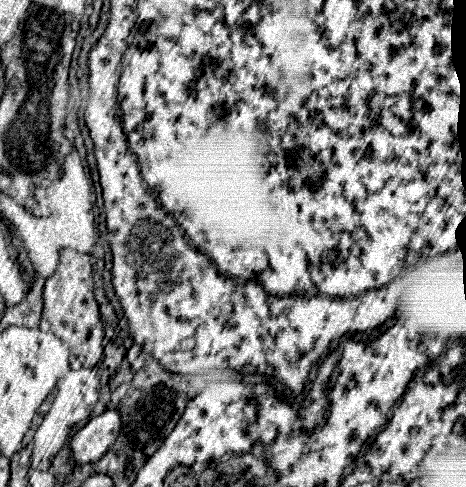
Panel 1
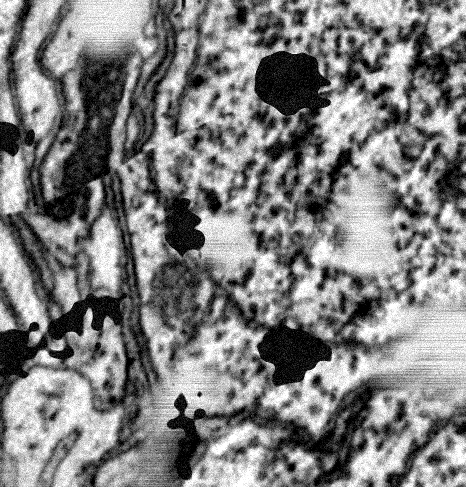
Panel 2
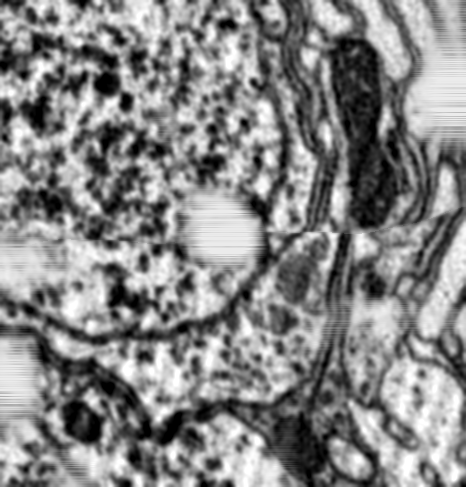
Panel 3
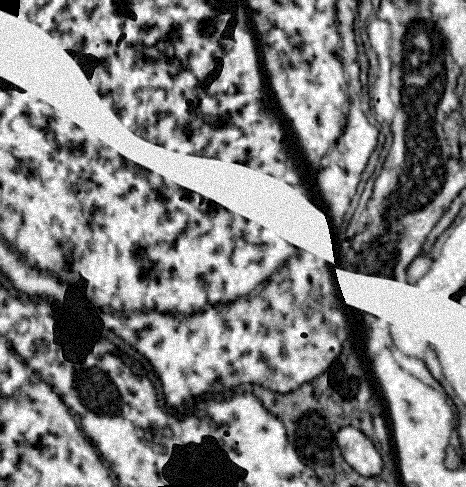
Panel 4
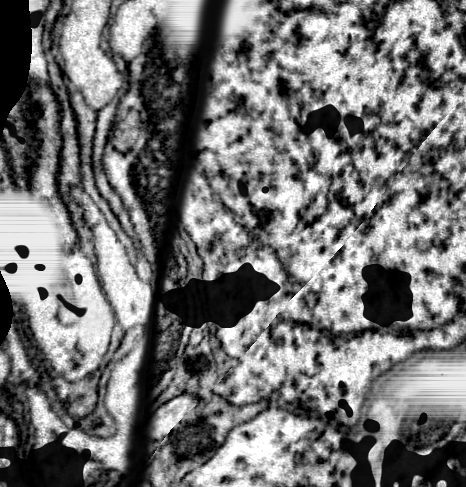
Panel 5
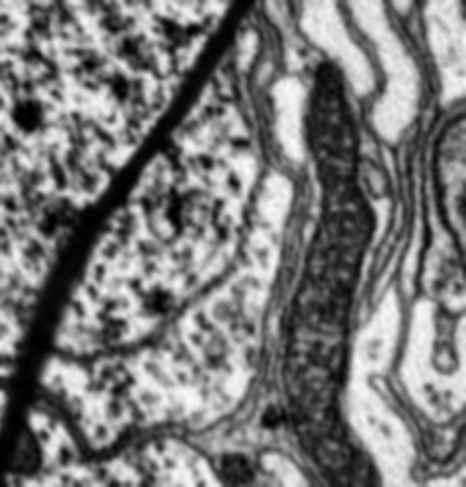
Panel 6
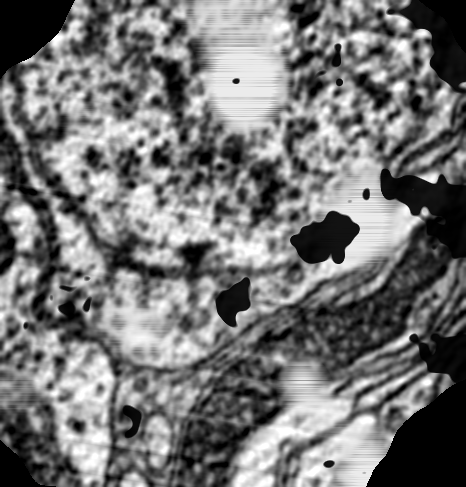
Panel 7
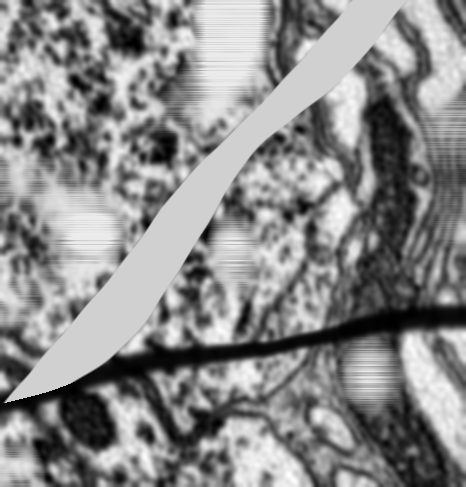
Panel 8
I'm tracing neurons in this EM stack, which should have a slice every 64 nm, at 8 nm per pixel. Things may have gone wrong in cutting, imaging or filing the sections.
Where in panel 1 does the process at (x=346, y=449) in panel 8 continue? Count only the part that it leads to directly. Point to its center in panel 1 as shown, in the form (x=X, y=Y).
(x=90, y=445)

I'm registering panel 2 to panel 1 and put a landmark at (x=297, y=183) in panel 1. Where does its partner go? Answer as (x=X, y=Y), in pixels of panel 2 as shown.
(x=326, y=232)

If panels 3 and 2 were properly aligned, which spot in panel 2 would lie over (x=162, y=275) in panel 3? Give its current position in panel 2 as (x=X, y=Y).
(x=309, y=282)

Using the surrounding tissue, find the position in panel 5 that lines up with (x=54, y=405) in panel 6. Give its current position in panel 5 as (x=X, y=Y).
(x=381, y=380)

